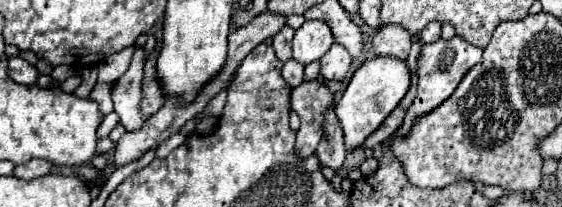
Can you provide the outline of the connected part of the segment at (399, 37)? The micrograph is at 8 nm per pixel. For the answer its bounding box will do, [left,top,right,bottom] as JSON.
[373,24,413,60]

